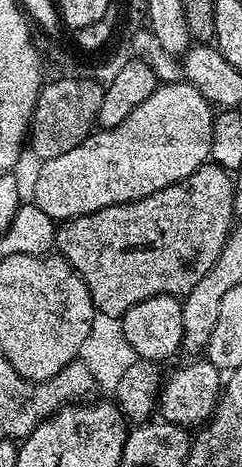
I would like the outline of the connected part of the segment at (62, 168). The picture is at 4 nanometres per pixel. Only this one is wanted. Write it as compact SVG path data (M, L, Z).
M177 80L157 85L150 100L142 100L122 124L105 130L92 132L84 142L71 148L62 156L46 159L39 163L36 183L32 186L34 204L46 212L53 220L71 220L83 214L93 214L107 206L121 206L127 202L137 202L170 184L186 180L199 166L209 161L212 152L212 119L214 107L189 82Z

